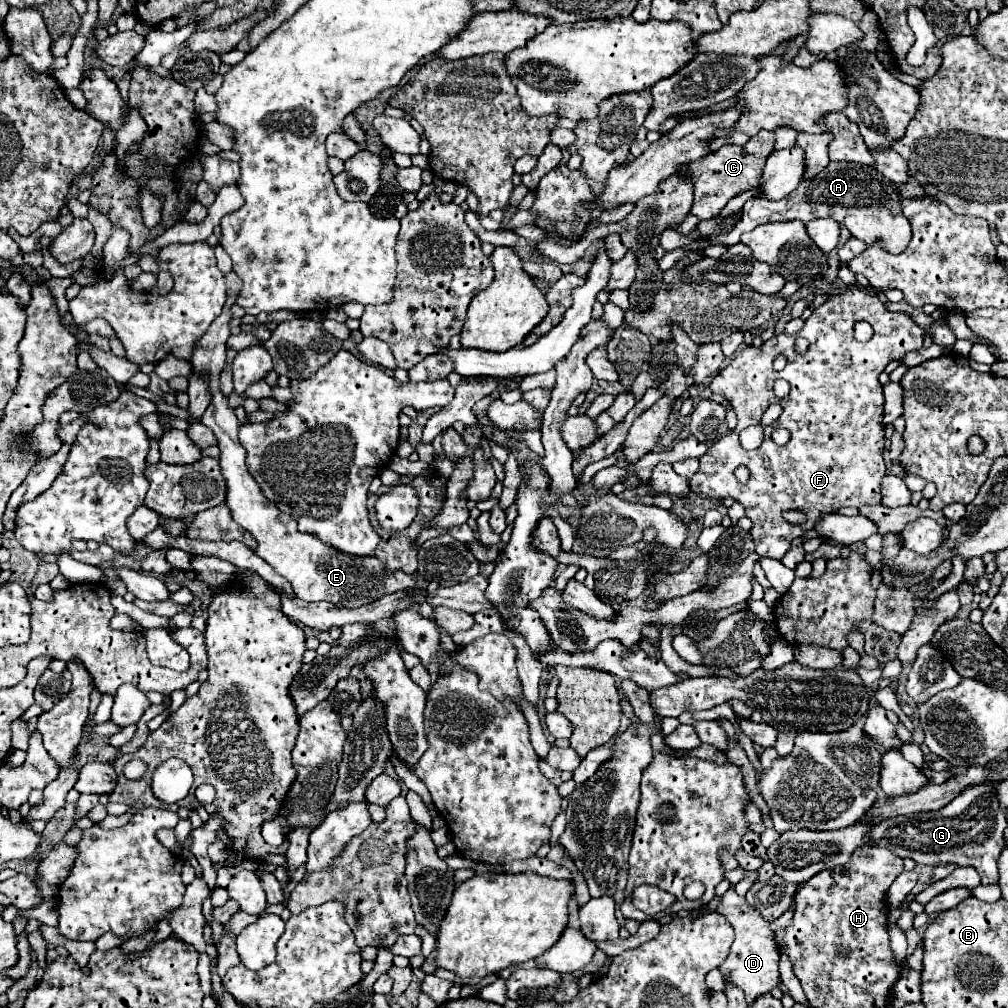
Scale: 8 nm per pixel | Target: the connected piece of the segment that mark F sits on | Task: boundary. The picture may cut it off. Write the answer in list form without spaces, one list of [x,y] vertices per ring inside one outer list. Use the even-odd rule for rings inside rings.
[[[856,285],[848,287],[844,293],[834,295],[824,305],[816,307],[812,315],[806,319],[806,325],[800,333],[780,333],[774,335],[770,341],[764,341],[760,347],[746,347],[732,359],[712,381],[708,383],[708,389],[712,393],[724,395],[738,417],[738,427],[730,431],[726,437],[716,441],[708,451],[700,457],[700,469],[696,475],[688,479],[690,489],[698,495],[706,497],[732,497],[738,501],[746,517],[754,523],[750,529],[754,551],[760,557],[770,559],[782,559],[784,553],[790,549],[790,541],[794,537],[802,537],[806,531],[816,527],[816,521],[826,513],[836,513],[840,507],[862,507],[862,505],[878,505],[880,503],[880,479],[886,475],[886,465],[882,459],[884,453],[884,425],[882,425],[882,385],[878,383],[878,375],[886,369],[886,365],[892,359],[902,359],[908,351],[916,351],[922,347],[924,331],[914,319],[906,313],[892,313],[886,309],[886,305],[876,297],[868,295],[866,289],[860,289]],[[858,321],[866,321],[874,327],[874,335],[870,341],[860,343],[854,337],[854,325]],[[798,337],[806,337],[810,341],[810,347],[806,353],[796,353],[794,343]],[[784,355],[786,367],[782,371],[772,369],[772,361]],[[786,379],[790,383],[790,393],[786,397],[774,395],[774,381]],[[772,405],[782,405],[782,415],[768,427],[764,427],[764,443],[754,451],[744,451],[738,433],[746,429],[748,425],[760,425],[762,413]],[[776,427],[784,427],[790,431],[790,441],[784,447],[778,447],[772,441],[772,431]],[[736,467],[748,467],[750,479],[746,483],[740,483],[734,475]],[[788,509],[800,509],[806,513],[804,525],[790,525],[782,519],[782,513]]]

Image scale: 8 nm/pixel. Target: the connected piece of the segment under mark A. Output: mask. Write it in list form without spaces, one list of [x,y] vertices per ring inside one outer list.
[[[828,163],[828,167],[816,179],[812,181],[804,179],[798,185],[798,189],[790,193],[786,199],[770,201],[770,199],[758,197],[748,201],[742,207],[742,219],[738,221],[734,231],[730,231],[728,235],[712,237],[710,243],[726,245],[726,247],[736,245],[744,231],[752,231],[754,225],[760,225],[760,223],[778,223],[778,221],[790,221],[790,219],[808,223],[816,217],[832,217],[840,225],[844,225],[852,233],[852,237],[858,237],[866,245],[878,243],[888,253],[902,253],[910,243],[912,229],[906,217],[902,215],[900,203],[902,203],[902,197],[896,185],[890,185],[890,181],[886,181],[886,177],[882,177],[876,169],[868,171],[862,165],[842,167],[840,163]]]

